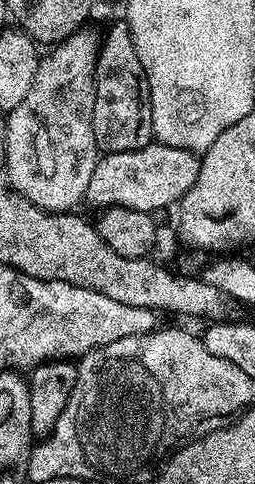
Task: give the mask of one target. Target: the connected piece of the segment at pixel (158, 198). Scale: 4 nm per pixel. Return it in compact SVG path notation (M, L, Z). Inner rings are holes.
M152 141L141 150L130 152L118 152L117 154L104 154L94 168L94 176L90 176L90 188L88 189L87 205L95 208L107 208L110 206L125 206L135 210L157 212L166 206L175 207L181 198L194 188L194 180L198 180L201 159L193 151L186 148L170 148L161 142Z

